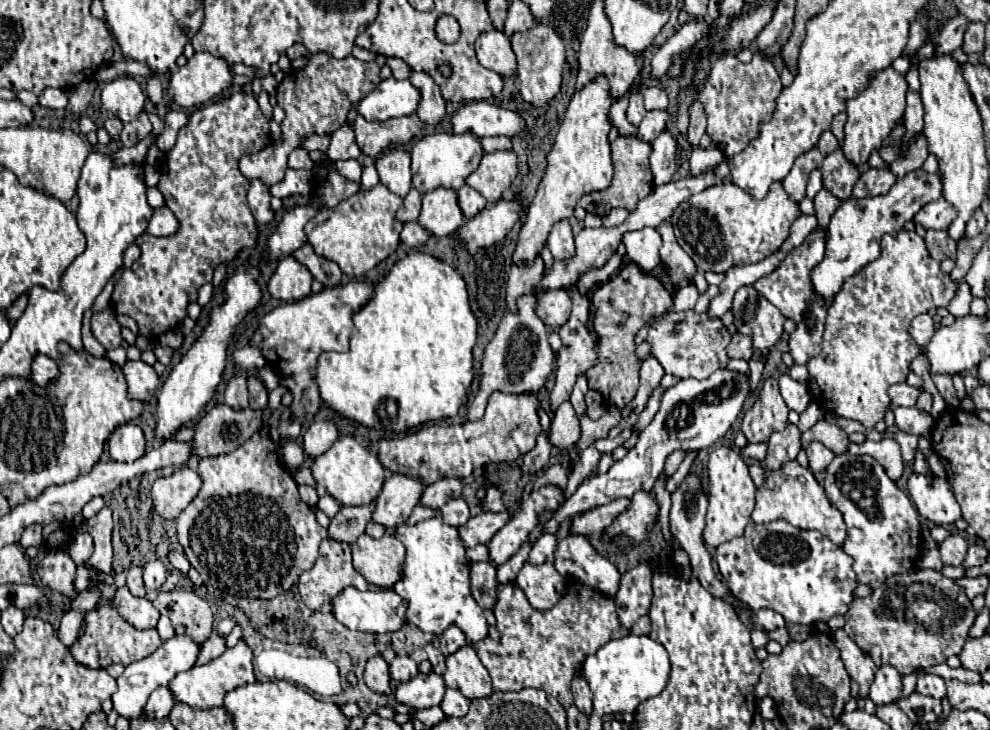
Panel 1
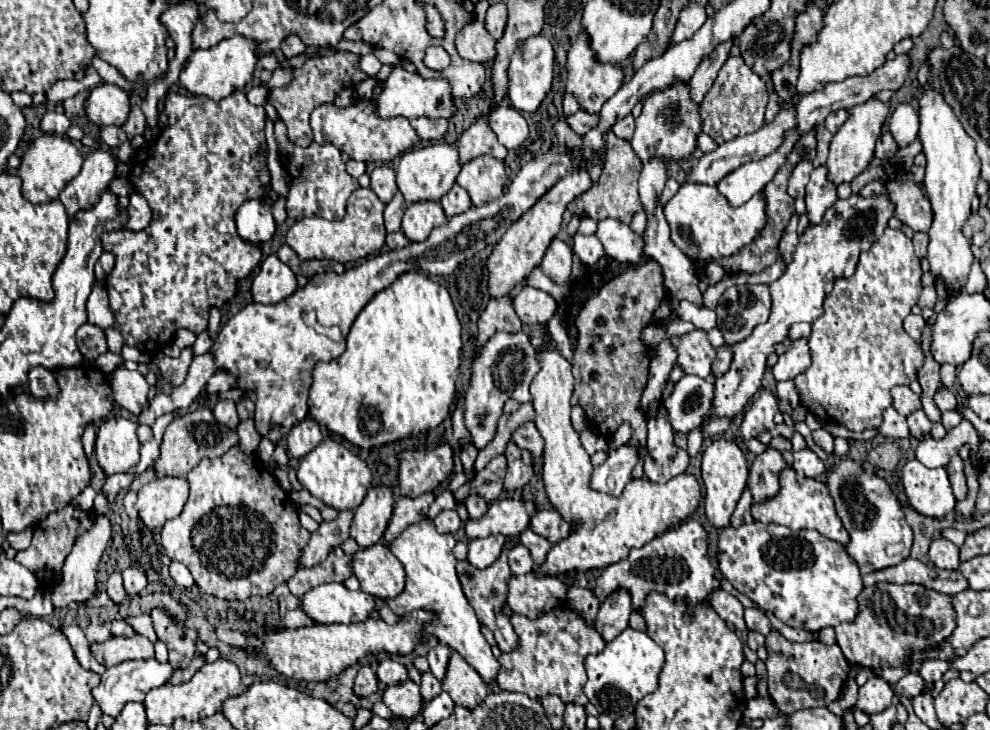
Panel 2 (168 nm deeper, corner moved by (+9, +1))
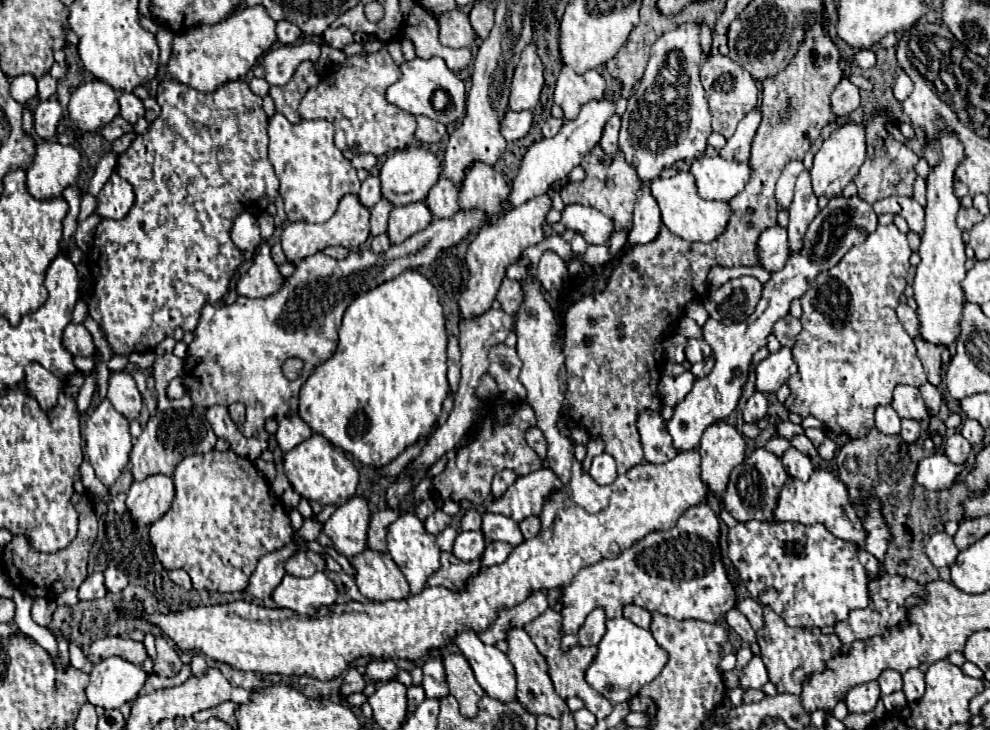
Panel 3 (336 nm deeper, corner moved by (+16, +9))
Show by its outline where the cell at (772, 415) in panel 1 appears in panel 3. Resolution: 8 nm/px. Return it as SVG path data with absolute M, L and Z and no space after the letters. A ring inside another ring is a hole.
M754 392L748 402L746 402L746 408L744 408L744 422L758 422L766 416L766 410L768 410L768 400L764 394L760 392Z

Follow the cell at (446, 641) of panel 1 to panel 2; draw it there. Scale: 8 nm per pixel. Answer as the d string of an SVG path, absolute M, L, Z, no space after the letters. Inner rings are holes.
M439 642L437 646L433 646L427 654L427 660L429 660L429 666L431 666L431 672L435 674L437 680L443 680L445 676L445 670L447 670L447 660L449 660L449 654L451 654L451 648L443 642Z

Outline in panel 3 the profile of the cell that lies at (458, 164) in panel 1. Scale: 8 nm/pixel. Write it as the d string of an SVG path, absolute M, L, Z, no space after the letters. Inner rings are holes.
M424 146L396 150L392 156L386 158L386 162L380 168L382 196L392 206L406 206L406 204L412 204L412 202L422 202L422 200L426 200L430 188L438 182L440 170L442 170L440 160L430 150L426 150Z

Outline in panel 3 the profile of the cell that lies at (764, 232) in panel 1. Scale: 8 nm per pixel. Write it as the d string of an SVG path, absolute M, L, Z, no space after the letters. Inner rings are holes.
M678 172L672 178L656 178L650 182L650 192L660 206L662 222L668 226L668 230L674 236L686 242L712 242L724 232L728 224L728 218L730 218L728 202L702 200L696 192L694 176L690 172Z

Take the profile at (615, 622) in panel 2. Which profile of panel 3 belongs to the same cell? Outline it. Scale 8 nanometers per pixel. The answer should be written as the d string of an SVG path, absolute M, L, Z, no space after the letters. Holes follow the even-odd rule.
M596 608L588 614L586 622L578 630L578 644L580 646L598 644L600 638L604 636L604 632L606 632L606 614L602 608Z

